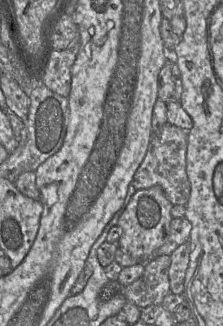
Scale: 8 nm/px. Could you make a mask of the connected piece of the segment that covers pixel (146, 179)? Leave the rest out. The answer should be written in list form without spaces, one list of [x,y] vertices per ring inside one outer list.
[[[166,123],[158,132],[152,131],[144,160],[131,182],[136,190],[159,186],[173,205],[185,206],[187,204],[190,197],[190,182],[186,172],[188,132],[169,123]]]

